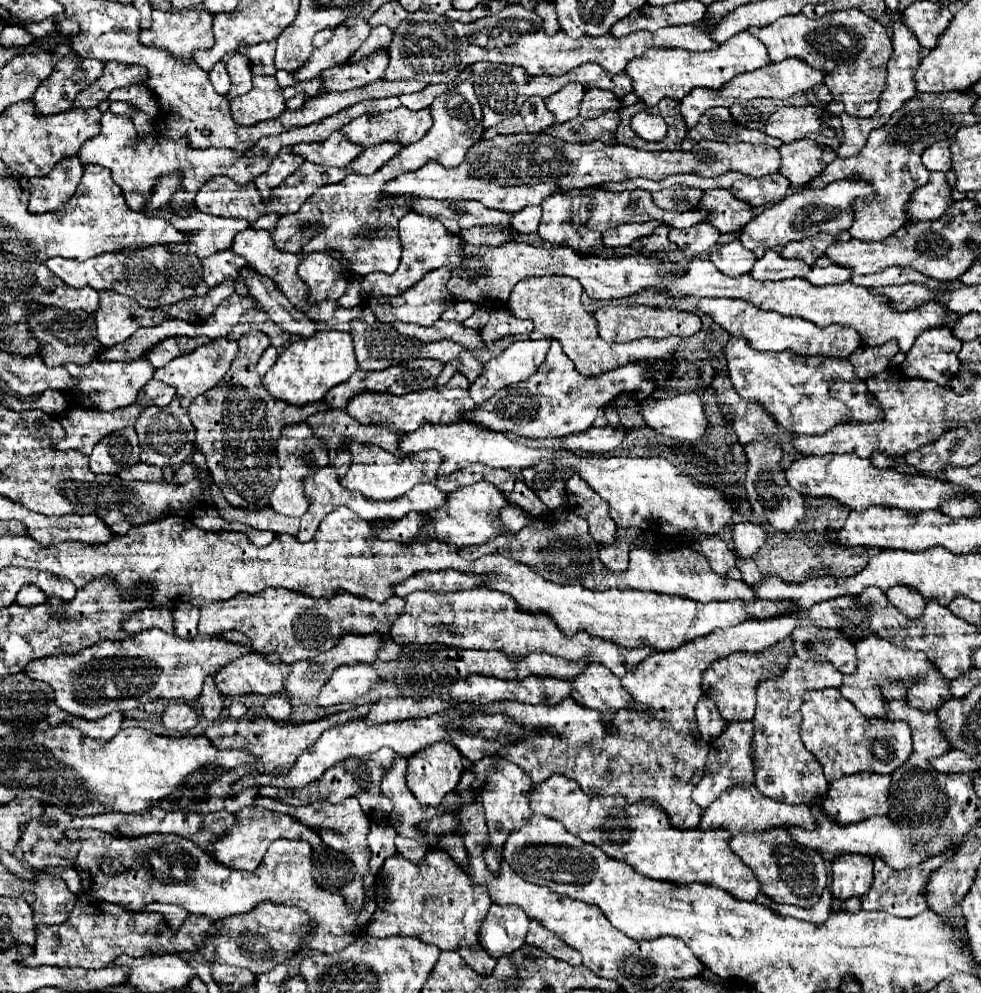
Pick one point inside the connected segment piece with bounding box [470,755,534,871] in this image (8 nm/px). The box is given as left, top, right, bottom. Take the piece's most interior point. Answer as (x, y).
(505, 788)

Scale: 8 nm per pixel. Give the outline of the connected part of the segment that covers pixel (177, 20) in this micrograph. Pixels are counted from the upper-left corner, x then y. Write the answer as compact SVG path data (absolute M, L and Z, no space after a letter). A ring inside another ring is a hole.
M186 9L186 11L152 11L152 27L140 33L140 41L148 47L160 47L170 51L174 57L192 59L192 53L198 49L210 49L214 45L212 33L214 15L204 9Z

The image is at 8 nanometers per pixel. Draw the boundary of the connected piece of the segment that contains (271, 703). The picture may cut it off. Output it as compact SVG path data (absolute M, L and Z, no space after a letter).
M274 695L274 697L268 697L266 703L264 703L264 711L268 717L276 719L276 721L284 721L292 715L292 707L288 703L288 699L284 699L282 695Z

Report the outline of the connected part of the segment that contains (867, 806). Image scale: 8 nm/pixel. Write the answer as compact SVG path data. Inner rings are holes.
M870 771L858 775L846 775L830 783L830 791L826 799L826 815L828 819L834 819L834 823L842 823L842 825L858 823L874 815L888 815L890 813L888 789L890 789L890 775L876 775Z

